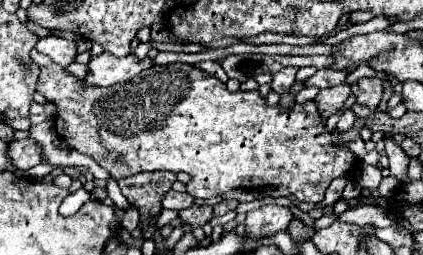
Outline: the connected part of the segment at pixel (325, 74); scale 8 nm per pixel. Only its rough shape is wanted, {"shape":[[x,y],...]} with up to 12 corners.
{"shape":[[320,69],[305,82],[327,88],[346,80],[345,70]]}

